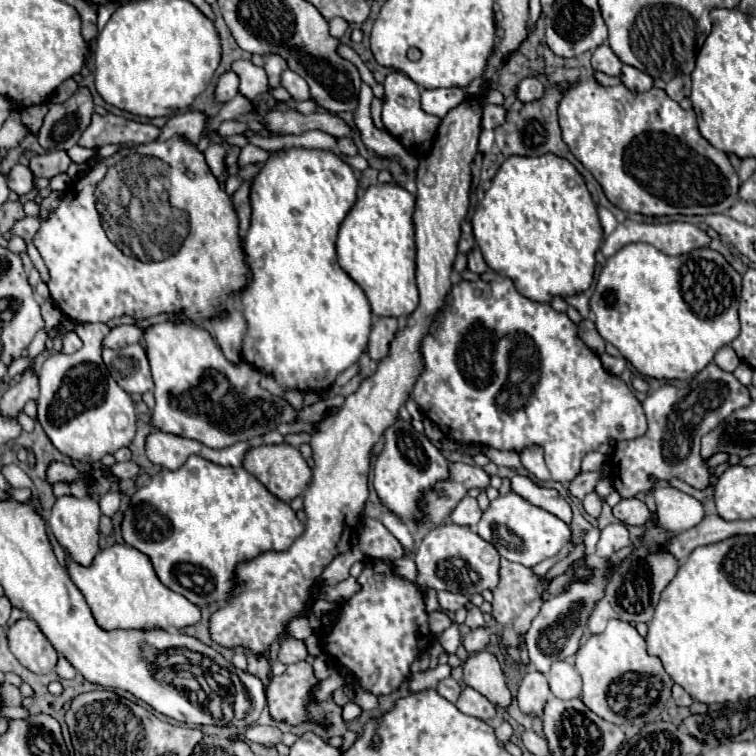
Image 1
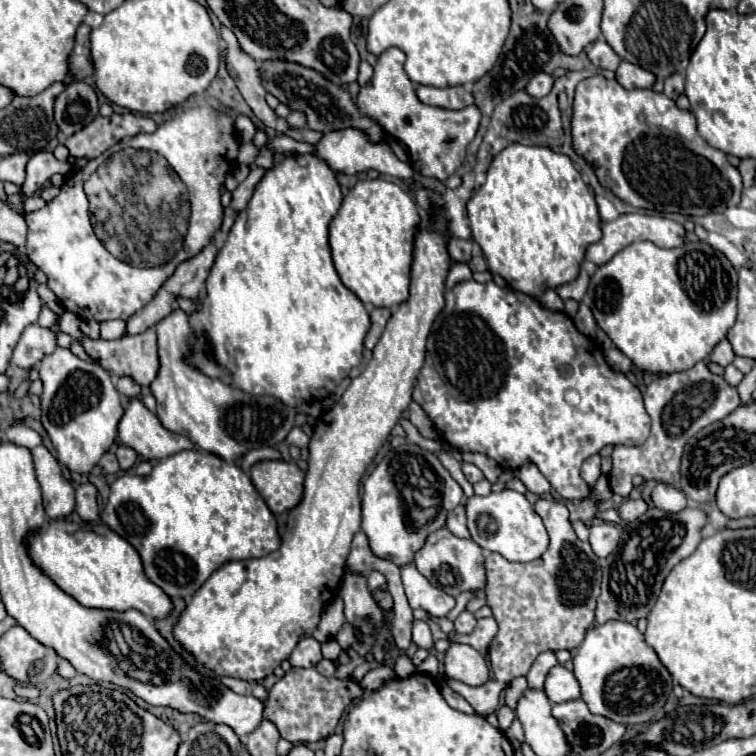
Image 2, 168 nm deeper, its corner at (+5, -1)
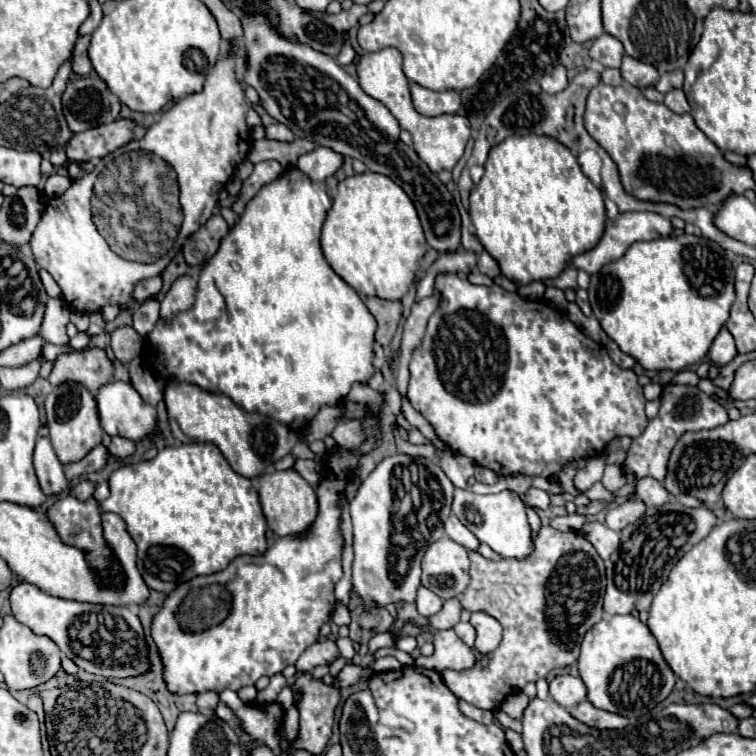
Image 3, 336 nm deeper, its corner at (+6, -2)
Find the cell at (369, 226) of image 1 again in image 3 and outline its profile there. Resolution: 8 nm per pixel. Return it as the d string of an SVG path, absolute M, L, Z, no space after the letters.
M364 171L356 173L352 177L346 177L338 183L338 191L332 197L332 207L326 213L324 225L322 225L322 253L330 267L358 293L366 297L382 297L382 299L402 299L408 291L408 287L414 283L414 275L418 269L418 261L426 253L424 245L424 233L422 225L416 213L414 203L404 193L402 187L398 187L390 177Z

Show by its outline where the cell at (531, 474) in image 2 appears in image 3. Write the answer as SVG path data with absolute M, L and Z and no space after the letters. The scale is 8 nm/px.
M528 489L526 491L526 501L534 509L548 509L550 507L550 497L542 489Z

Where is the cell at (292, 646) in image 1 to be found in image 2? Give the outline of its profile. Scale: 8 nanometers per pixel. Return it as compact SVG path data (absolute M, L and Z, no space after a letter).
M311 636L301 638L301 642L297 642L293 654L289 654L291 666L309 668L309 666L315 666L319 660L321 660L321 644Z

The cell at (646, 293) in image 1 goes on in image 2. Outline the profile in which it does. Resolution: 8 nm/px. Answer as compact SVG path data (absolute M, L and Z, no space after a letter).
M633 242L629 244L627 248L623 248L621 252L617 252L609 262L605 262L603 266L597 268L597 272L593 274L591 278L591 284L589 284L589 290L583 298L583 304L591 308L593 316L595 316L595 322L597 326L613 340L613 344L625 354L631 358L631 362L639 368L639 370L645 370L645 372L661 372L661 374L675 374L675 372L683 372L683 370L689 370L693 368L697 362L701 360L707 360L711 350L717 346L717 342L721 342L721 338L727 336L729 328L733 326L735 322L735 316L737 316L737 272L735 268L731 266L731 262L715 248L711 248L709 244L705 242L685 242L683 246L679 248L659 248L655 246L653 242Z

